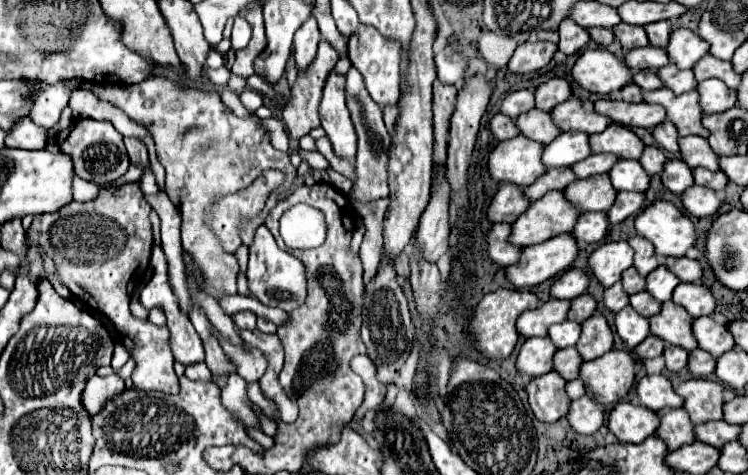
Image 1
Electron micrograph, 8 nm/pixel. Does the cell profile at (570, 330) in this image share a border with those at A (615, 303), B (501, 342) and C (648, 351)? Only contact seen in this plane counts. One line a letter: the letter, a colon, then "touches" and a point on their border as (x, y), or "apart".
A: apart
B: apart
C: apart

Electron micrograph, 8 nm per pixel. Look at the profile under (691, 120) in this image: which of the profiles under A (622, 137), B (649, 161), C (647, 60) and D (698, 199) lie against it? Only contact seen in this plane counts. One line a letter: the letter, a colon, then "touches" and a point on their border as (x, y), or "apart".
A: apart
B: apart
C: apart
D: apart

